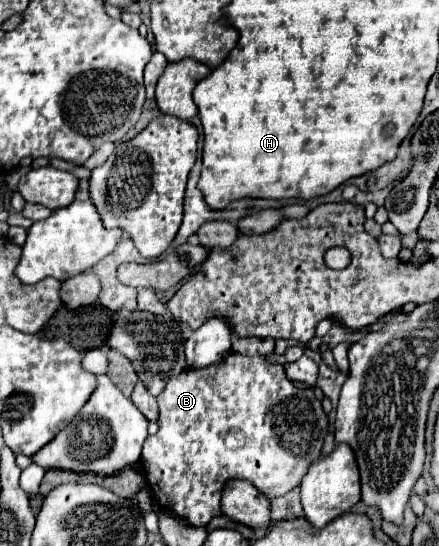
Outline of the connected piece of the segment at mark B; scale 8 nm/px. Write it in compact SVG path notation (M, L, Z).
M232 352L226 360L208 368L186 368L166 384L156 400L160 408L158 432L144 442L142 466L156 502L192 526L206 526L214 516L222 514L220 498L228 480L250 480L270 500L300 486L310 464L320 458L328 434L328 416L314 392L310 388L296 388L286 378L284 366L270 362L266 356Z

